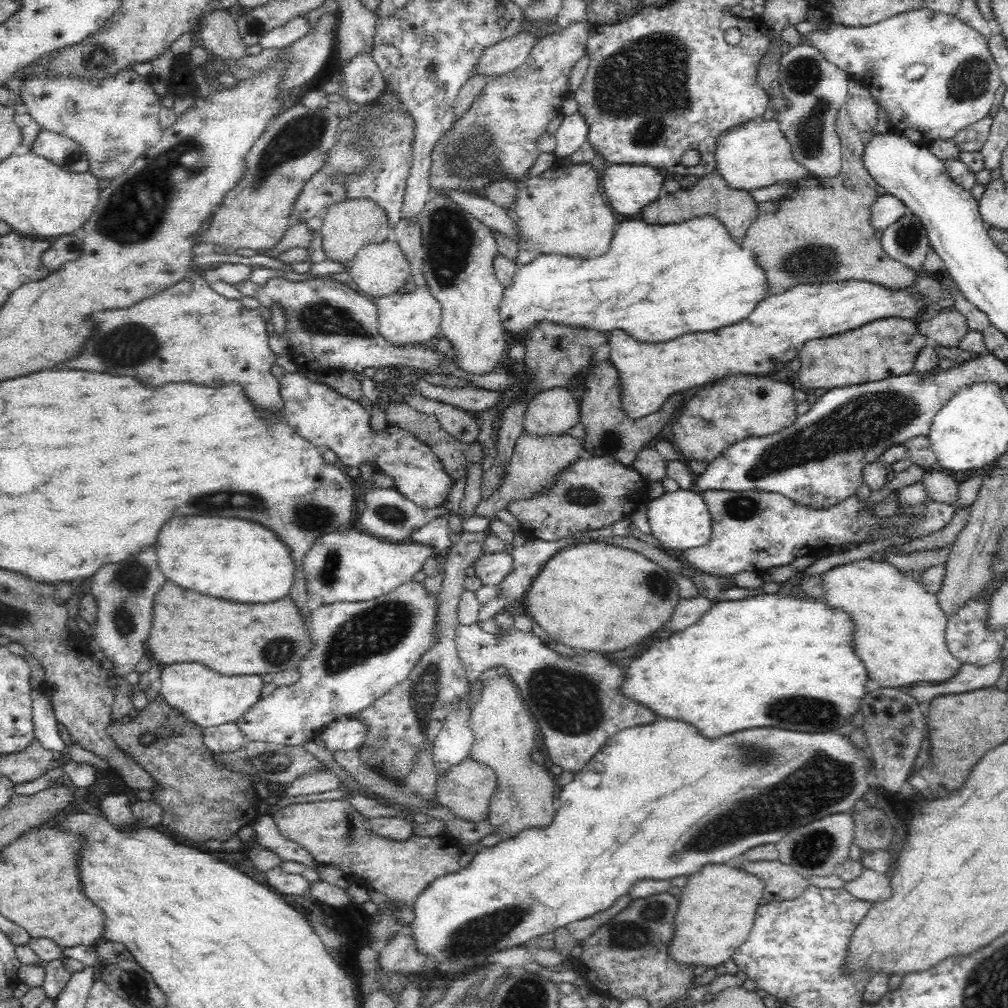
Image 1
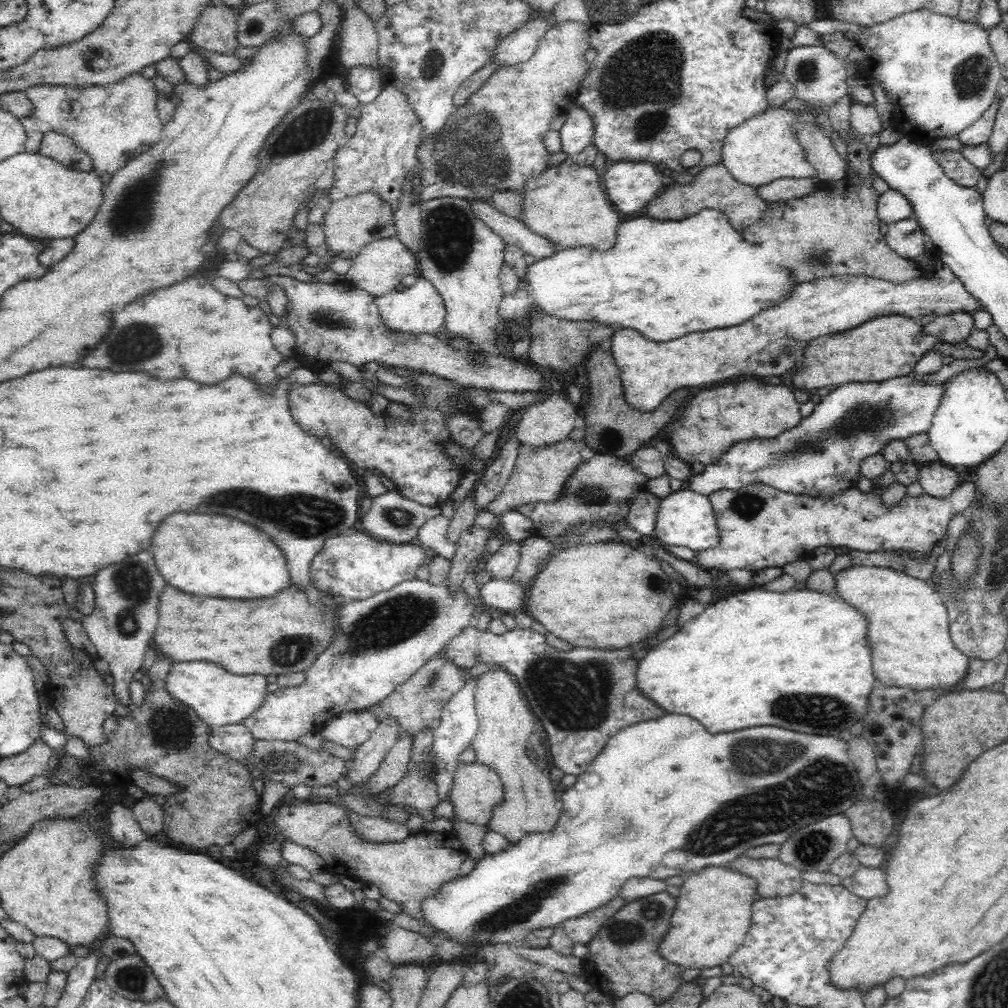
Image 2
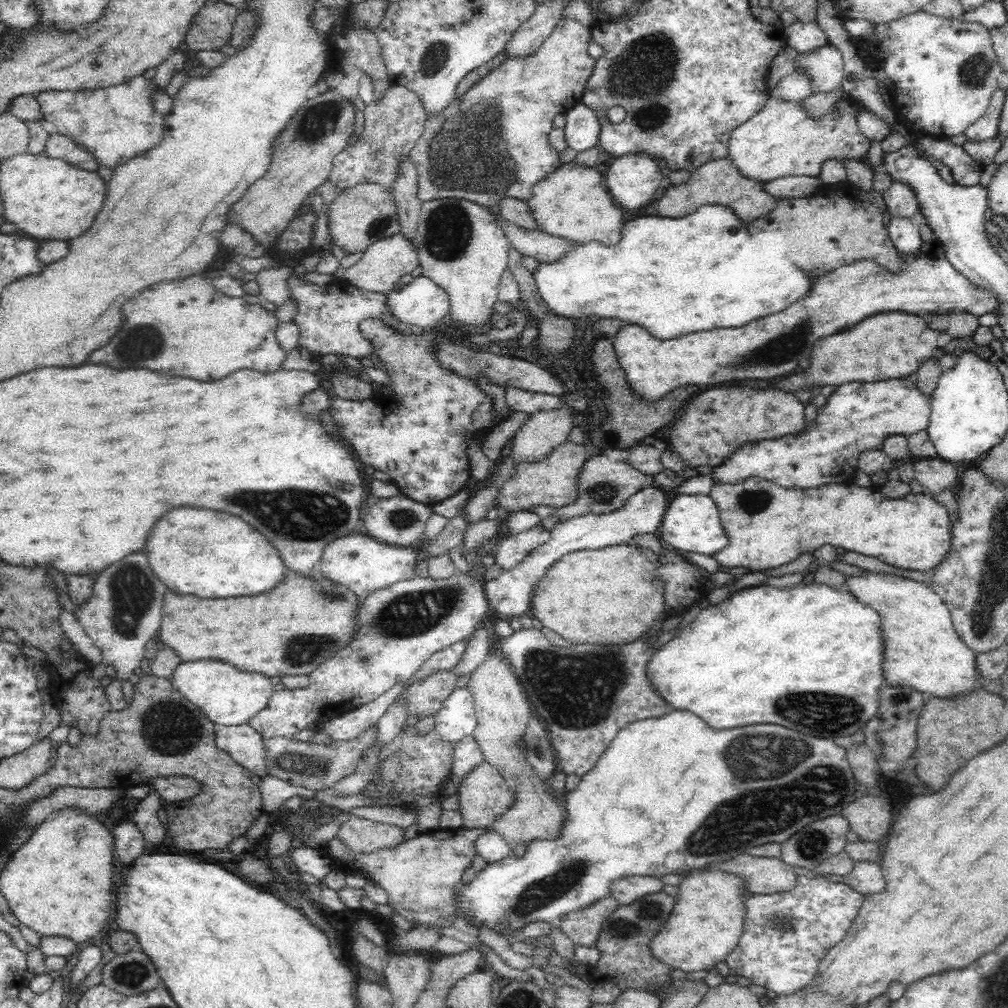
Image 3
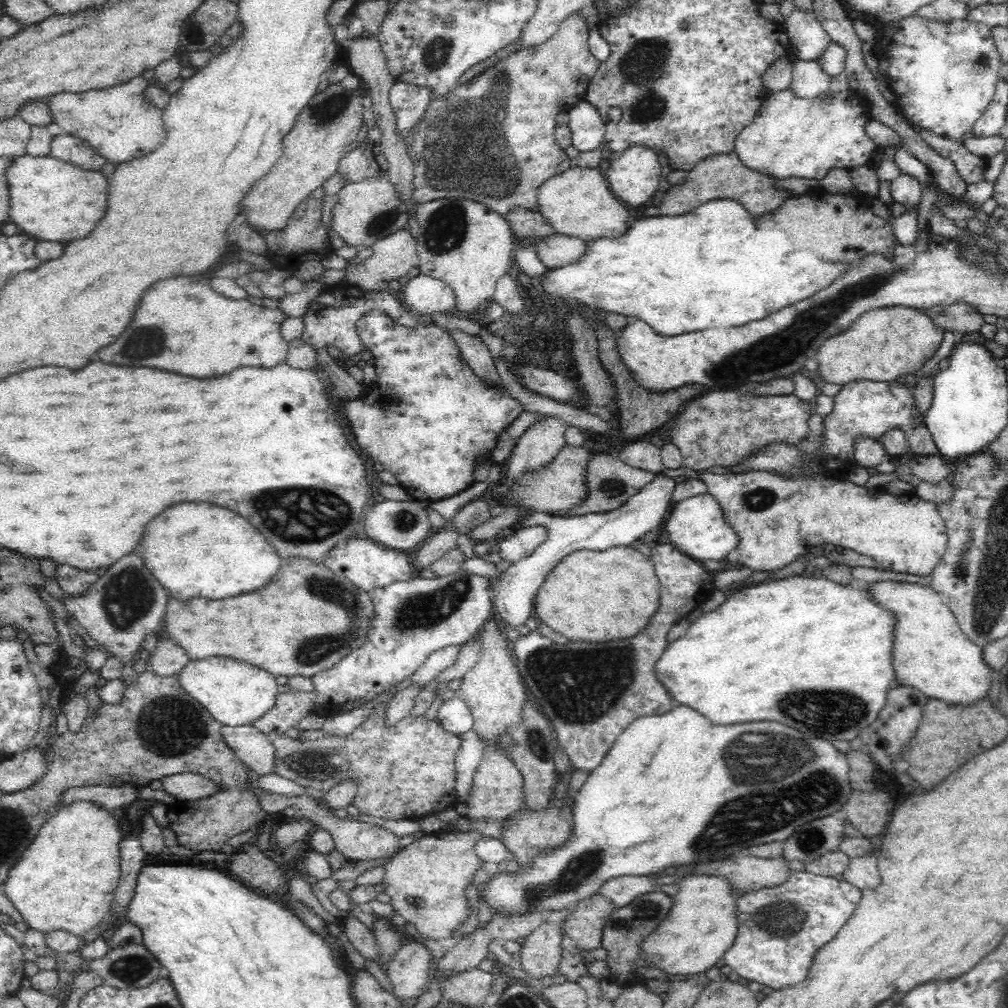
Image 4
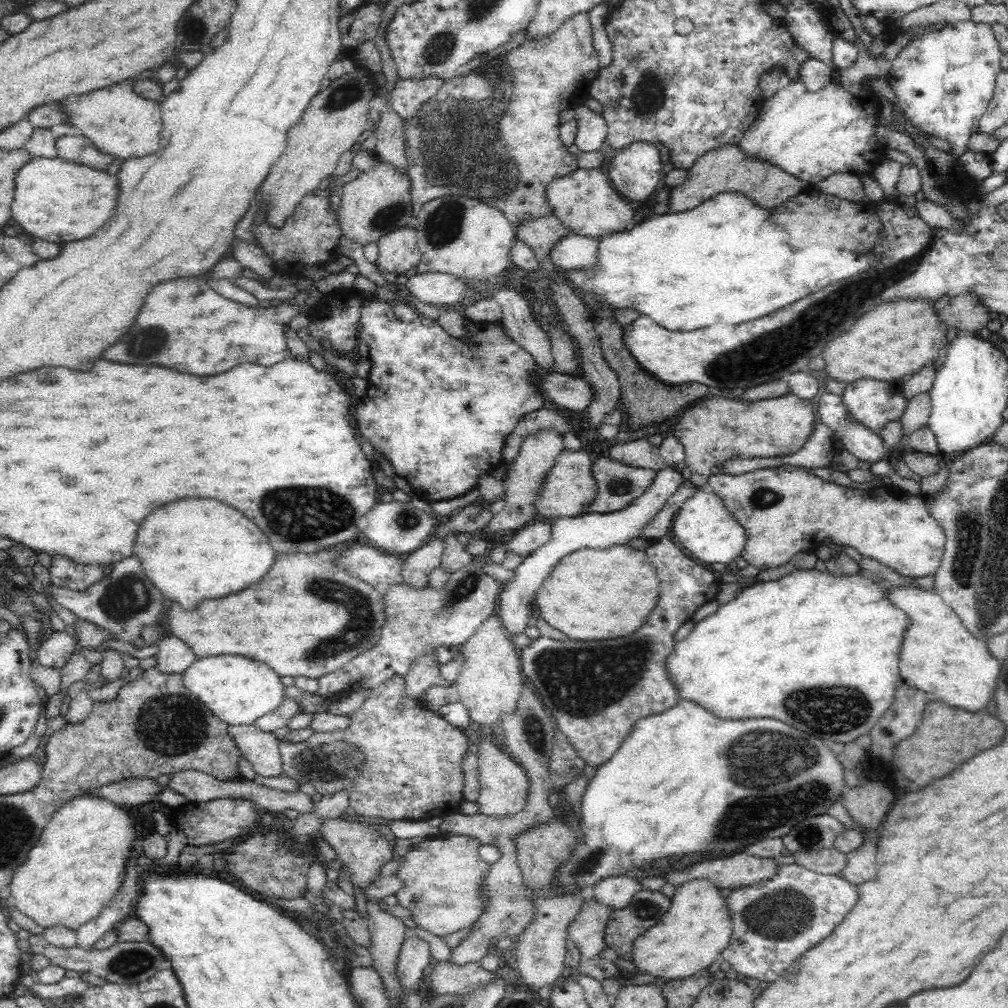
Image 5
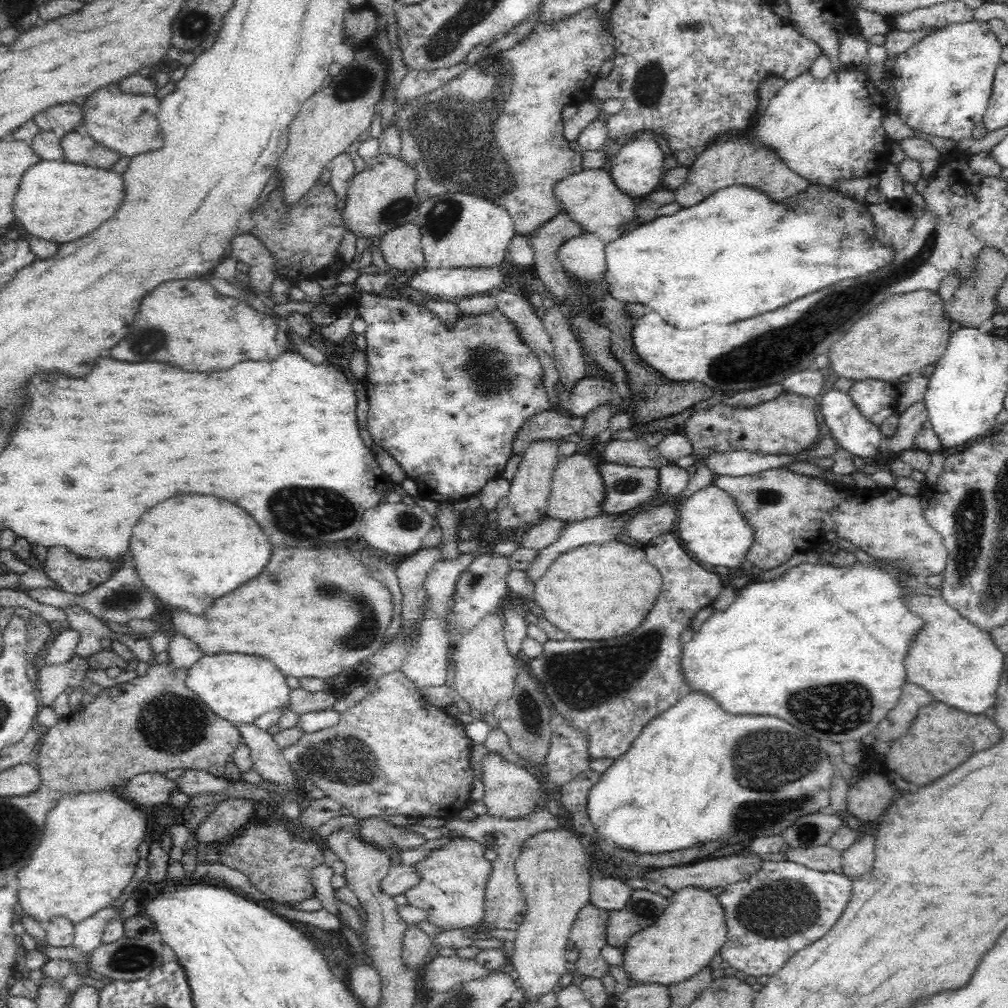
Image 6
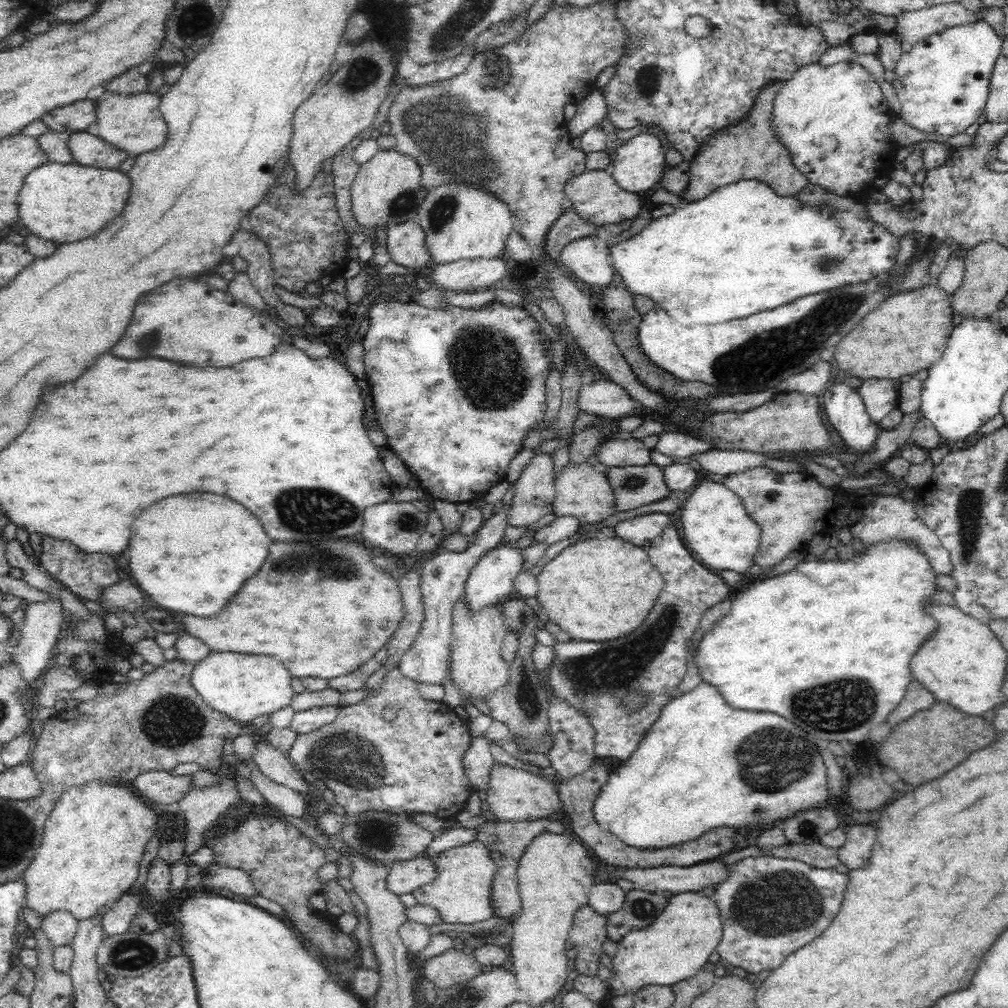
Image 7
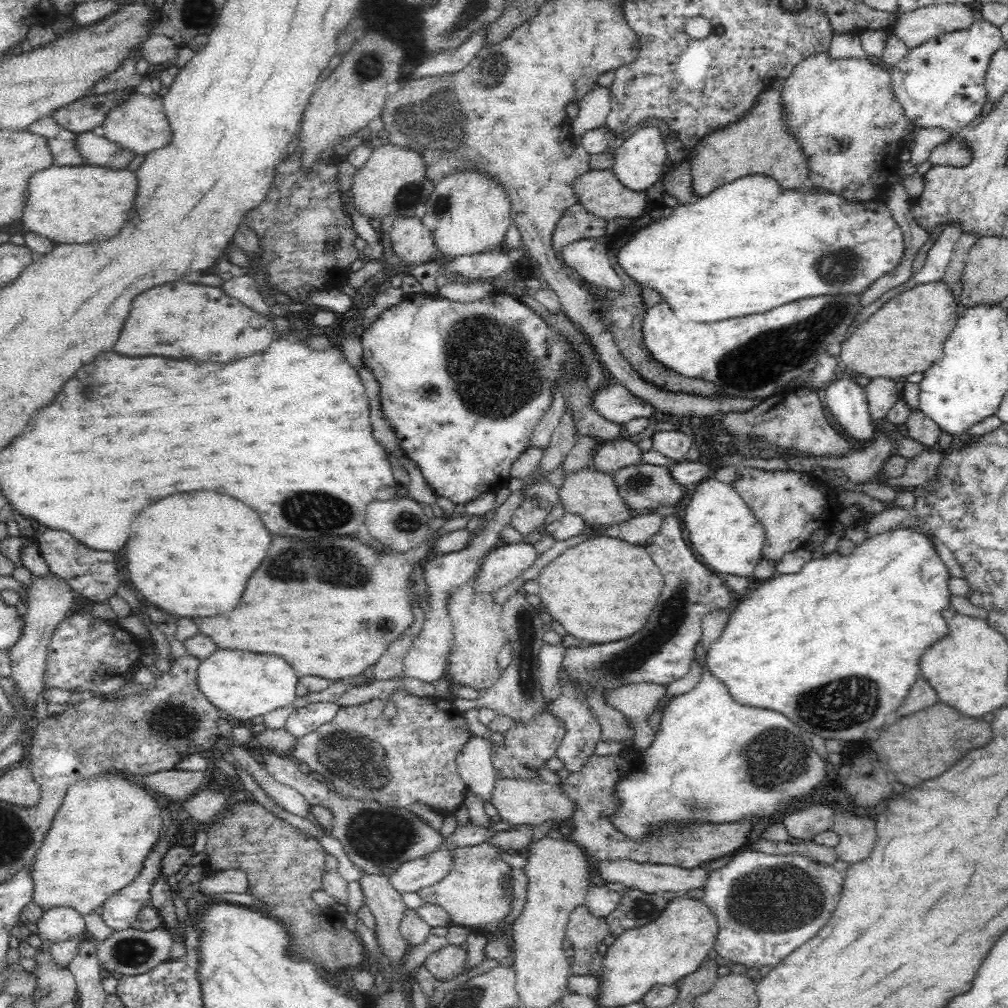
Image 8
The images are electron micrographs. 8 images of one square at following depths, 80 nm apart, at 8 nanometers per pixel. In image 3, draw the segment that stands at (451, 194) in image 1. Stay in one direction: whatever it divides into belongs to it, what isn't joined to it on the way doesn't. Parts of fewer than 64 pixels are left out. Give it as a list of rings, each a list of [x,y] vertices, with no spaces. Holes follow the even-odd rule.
[[[493,212],[507,235],[508,242],[523,256],[532,256],[539,263],[550,264],[562,258],[576,245],[562,238],[552,236],[540,229],[522,228]]]

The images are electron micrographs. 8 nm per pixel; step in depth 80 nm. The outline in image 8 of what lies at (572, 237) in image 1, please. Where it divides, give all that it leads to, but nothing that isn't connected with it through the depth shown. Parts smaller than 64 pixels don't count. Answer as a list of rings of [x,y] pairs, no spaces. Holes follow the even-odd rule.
[[[611,169],[590,170],[574,180],[578,203],[605,220],[638,218],[644,214],[648,196],[620,183]]]

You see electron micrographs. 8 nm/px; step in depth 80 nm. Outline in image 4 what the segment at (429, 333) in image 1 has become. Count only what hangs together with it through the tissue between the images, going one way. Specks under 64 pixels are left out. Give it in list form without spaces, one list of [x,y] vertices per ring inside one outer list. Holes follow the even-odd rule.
[[[415,271],[401,288],[400,305],[420,323],[432,322],[436,314],[449,314],[454,309],[454,293],[448,283]]]

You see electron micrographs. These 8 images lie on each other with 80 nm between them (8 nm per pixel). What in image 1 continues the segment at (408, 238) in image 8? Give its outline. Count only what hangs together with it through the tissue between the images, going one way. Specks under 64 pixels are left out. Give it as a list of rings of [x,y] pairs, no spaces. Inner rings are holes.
[[[392,237],[380,244],[369,244],[362,247],[355,254],[352,266],[348,270],[354,282],[358,284],[358,290],[371,299],[397,293],[411,276],[407,257],[404,256],[399,244]]]

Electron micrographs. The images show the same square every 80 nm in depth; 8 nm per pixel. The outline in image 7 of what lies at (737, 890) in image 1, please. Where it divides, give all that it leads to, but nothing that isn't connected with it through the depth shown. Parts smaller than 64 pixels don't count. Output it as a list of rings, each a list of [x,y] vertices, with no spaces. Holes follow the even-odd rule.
[[[702,891],[672,895],[664,912],[652,924],[629,932],[618,943],[618,952],[612,964],[616,972],[614,978],[618,978],[624,984],[624,990],[612,990],[612,994],[626,996],[650,984],[671,987],[677,982],[692,978],[709,961],[710,954],[717,950],[717,944],[720,944],[723,936],[722,926],[717,906],[711,901],[711,897],[705,896]]]

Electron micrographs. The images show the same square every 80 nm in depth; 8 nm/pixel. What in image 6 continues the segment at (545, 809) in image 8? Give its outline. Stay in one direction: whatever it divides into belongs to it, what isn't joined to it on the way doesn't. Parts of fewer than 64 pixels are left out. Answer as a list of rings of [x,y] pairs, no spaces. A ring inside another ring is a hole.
[[[488,751],[486,756],[482,756],[480,779],[484,790],[482,801],[487,808],[486,814],[490,816],[512,821],[546,805],[546,790],[536,779],[534,772],[507,761],[496,751]]]

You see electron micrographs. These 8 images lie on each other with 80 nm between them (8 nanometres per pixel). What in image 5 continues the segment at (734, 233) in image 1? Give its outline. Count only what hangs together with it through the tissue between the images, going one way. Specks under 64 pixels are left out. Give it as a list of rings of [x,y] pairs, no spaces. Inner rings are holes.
[[[738,144],[726,145],[698,157],[688,171],[686,182],[671,188],[668,202],[661,208],[668,213],[688,212],[689,209],[694,209],[709,197],[721,192],[743,193],[756,205],[776,208],[793,196],[802,193],[807,184],[807,181],[800,180],[799,177],[788,174],[770,163],[746,157],[740,151]]]

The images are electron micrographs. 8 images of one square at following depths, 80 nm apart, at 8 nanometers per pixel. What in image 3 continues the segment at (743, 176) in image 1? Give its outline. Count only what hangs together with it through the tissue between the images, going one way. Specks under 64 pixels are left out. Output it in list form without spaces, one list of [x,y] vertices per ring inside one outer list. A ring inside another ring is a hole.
[[[769,98],[764,109],[761,109],[751,120],[740,124],[734,128],[728,140],[728,159],[732,164],[736,164],[736,168],[740,168],[739,172],[744,172],[744,176],[752,176],[752,180],[764,180],[770,182],[783,176],[811,176],[818,177],[822,164],[828,159],[834,160],[858,160],[866,154],[866,148],[870,147],[870,140],[865,138],[856,126],[856,118],[860,112],[860,107],[852,100],[844,102],[844,110],[842,114],[826,114],[822,118],[822,122],[812,120],[802,106],[798,106],[796,102],[785,102],[784,100]]]

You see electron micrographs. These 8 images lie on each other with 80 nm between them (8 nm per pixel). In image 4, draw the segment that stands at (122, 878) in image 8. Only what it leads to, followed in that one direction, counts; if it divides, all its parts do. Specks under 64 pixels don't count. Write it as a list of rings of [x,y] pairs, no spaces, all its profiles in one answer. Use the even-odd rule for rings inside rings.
[[[74,801],[56,810],[42,824],[36,839],[24,850],[20,860],[8,870],[2,887],[8,900],[22,915],[26,926],[43,932],[68,931],[78,938],[83,936],[108,917],[118,878],[120,878],[120,854],[118,844],[122,830],[118,820],[90,801]]]

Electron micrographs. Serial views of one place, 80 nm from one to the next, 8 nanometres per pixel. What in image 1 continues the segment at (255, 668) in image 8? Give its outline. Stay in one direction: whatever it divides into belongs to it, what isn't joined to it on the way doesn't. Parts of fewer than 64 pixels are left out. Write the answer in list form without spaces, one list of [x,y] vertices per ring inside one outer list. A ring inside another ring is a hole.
[[[172,664],[162,666],[156,689],[173,709],[179,709],[194,724],[202,728],[234,723],[256,702],[261,701],[263,682],[258,675],[222,676],[202,664]]]

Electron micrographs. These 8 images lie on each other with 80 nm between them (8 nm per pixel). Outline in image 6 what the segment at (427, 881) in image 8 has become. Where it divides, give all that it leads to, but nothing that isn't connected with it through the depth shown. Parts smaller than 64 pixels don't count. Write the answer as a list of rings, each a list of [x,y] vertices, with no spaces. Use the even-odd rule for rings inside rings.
[[[393,844],[388,849],[387,855],[390,857],[390,868],[379,884],[380,891],[388,896],[404,894],[405,890],[412,888],[418,881],[418,873],[410,865],[399,863],[400,850]]]

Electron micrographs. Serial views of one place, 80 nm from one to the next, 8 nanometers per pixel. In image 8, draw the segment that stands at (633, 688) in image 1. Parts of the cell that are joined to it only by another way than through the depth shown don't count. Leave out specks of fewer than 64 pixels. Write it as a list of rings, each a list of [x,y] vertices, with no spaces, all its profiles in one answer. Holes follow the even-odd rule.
[[[894,525],[868,536],[860,545],[856,545],[850,556],[829,554],[824,557],[807,557],[802,570],[797,574],[778,574],[775,578],[759,585],[746,598],[741,598],[734,606],[729,621],[720,636],[706,649],[706,662],[703,667],[712,669],[716,677],[720,677],[731,690],[732,697],[740,704],[754,705],[758,708],[774,708],[788,716],[794,724],[820,734],[826,739],[842,739],[845,741],[860,740],[864,730],[880,728],[884,724],[884,716],[896,710],[902,700],[908,696],[910,688],[920,675],[920,660],[922,654],[940,640],[950,636],[949,624],[945,618],[945,611],[952,607],[952,592],[950,592],[951,569],[945,564],[936,550],[932,537],[926,531],[920,531],[914,525]]]

